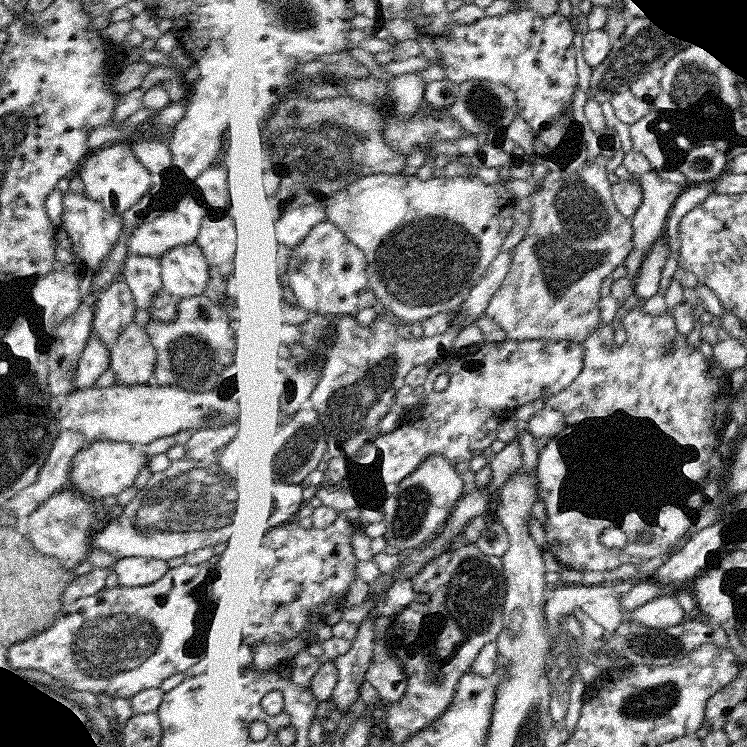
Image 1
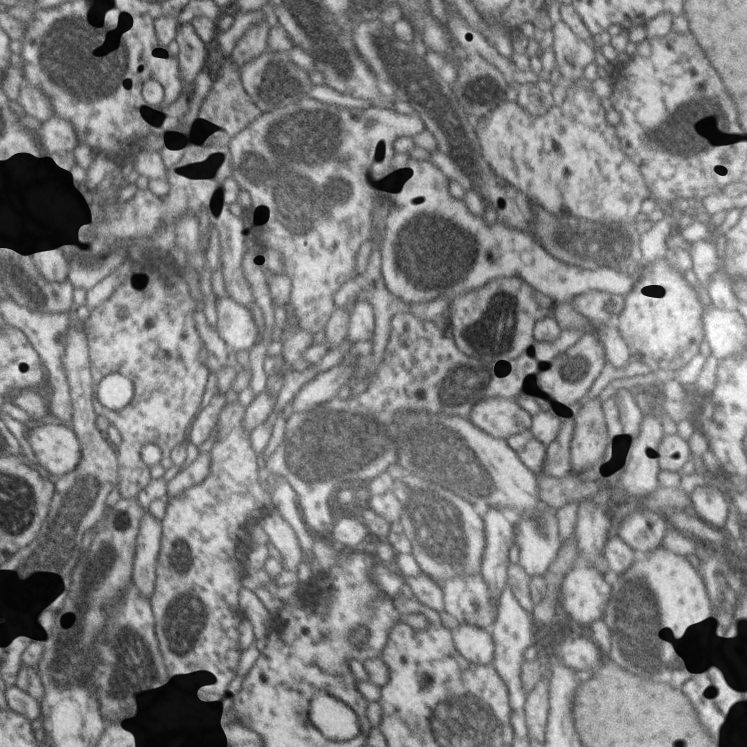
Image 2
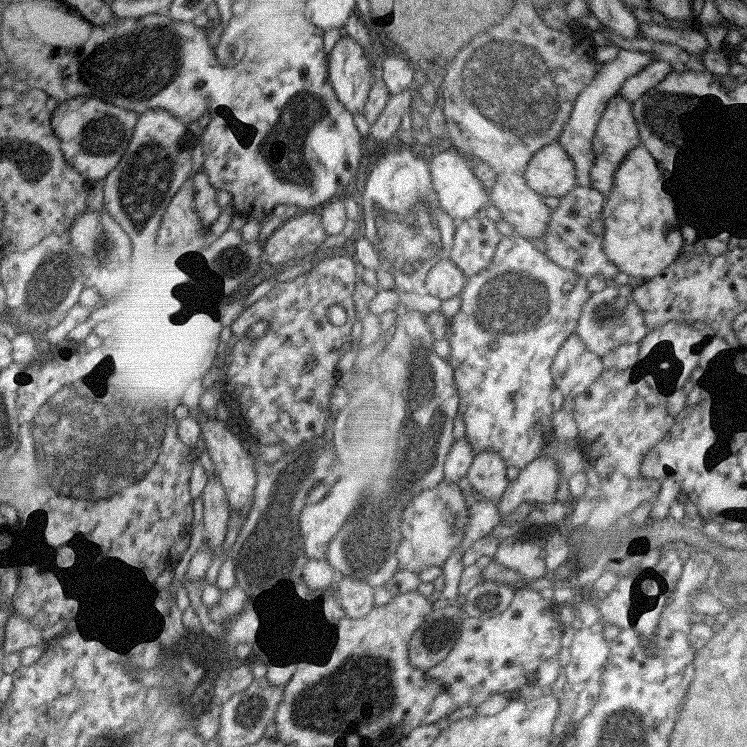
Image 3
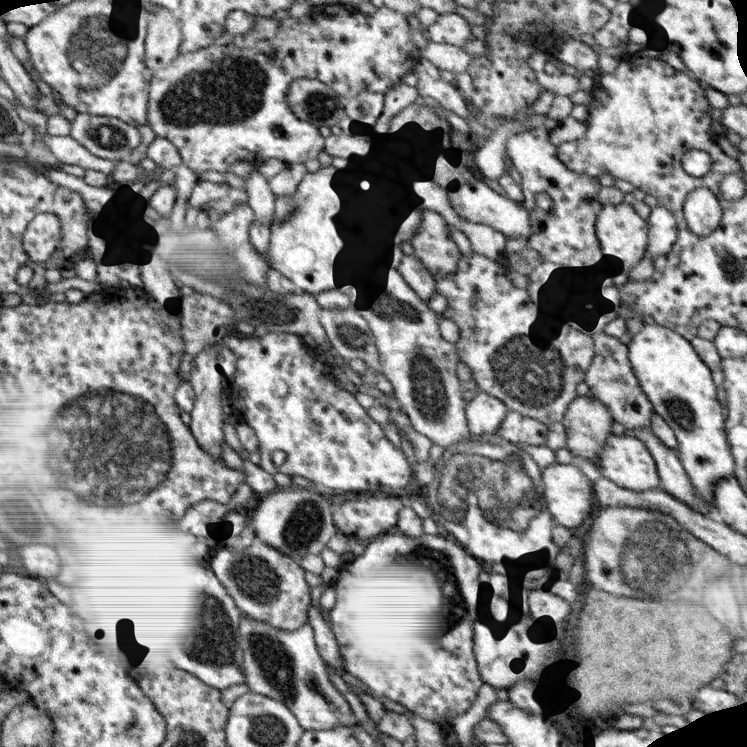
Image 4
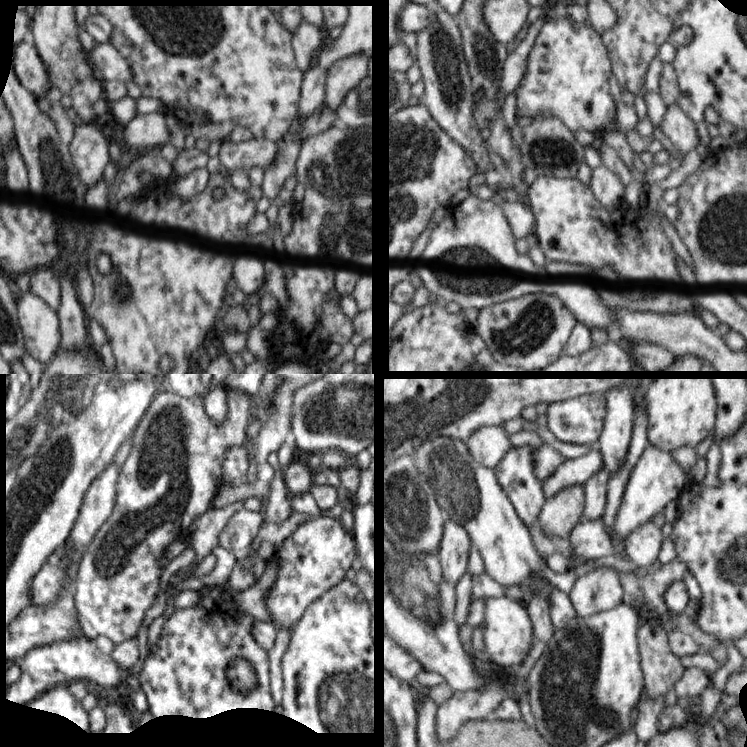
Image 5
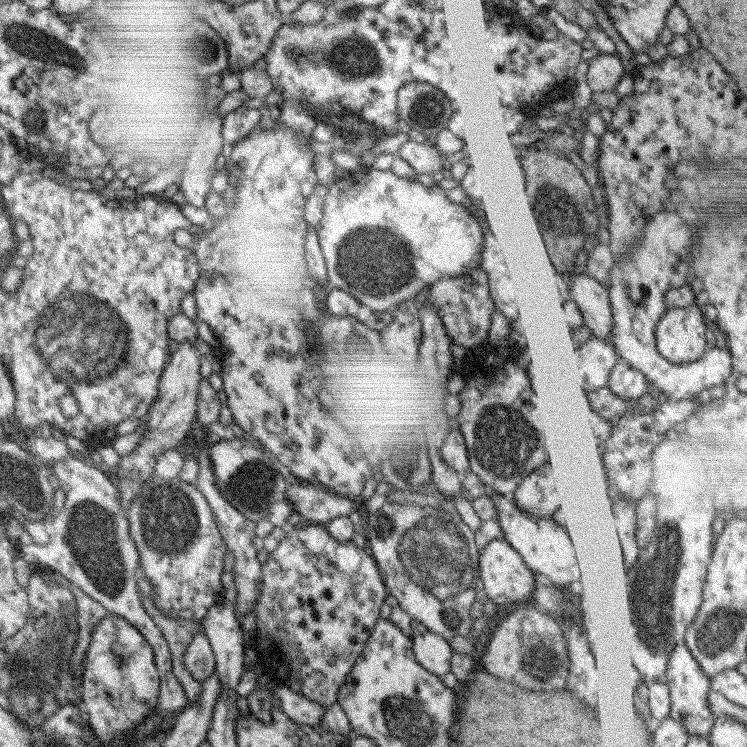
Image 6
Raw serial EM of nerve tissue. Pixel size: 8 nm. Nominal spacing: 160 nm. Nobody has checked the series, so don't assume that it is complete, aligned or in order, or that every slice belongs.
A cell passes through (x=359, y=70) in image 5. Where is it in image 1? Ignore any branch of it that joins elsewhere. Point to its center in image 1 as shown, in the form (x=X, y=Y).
(x=659, y=193)

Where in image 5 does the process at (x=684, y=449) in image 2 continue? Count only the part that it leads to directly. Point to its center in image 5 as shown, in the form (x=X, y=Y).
(x=644, y=546)

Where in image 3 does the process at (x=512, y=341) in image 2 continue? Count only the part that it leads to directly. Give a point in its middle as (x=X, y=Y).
(x=487, y=474)

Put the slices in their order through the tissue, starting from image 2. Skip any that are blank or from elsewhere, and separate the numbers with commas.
2, 5, 1, 6, 4, 3

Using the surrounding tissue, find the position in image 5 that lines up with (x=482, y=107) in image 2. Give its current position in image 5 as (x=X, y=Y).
(x=558, y=173)

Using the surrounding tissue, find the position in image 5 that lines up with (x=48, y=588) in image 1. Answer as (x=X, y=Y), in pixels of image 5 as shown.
(x=436, y=736)

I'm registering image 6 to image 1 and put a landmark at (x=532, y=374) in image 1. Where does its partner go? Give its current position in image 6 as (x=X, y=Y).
(x=232, y=305)

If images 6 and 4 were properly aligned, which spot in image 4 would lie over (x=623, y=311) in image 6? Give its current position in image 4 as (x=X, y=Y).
(x=562, y=226)

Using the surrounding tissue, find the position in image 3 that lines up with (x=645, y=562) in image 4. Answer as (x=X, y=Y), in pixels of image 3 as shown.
(x=501, y=86)

